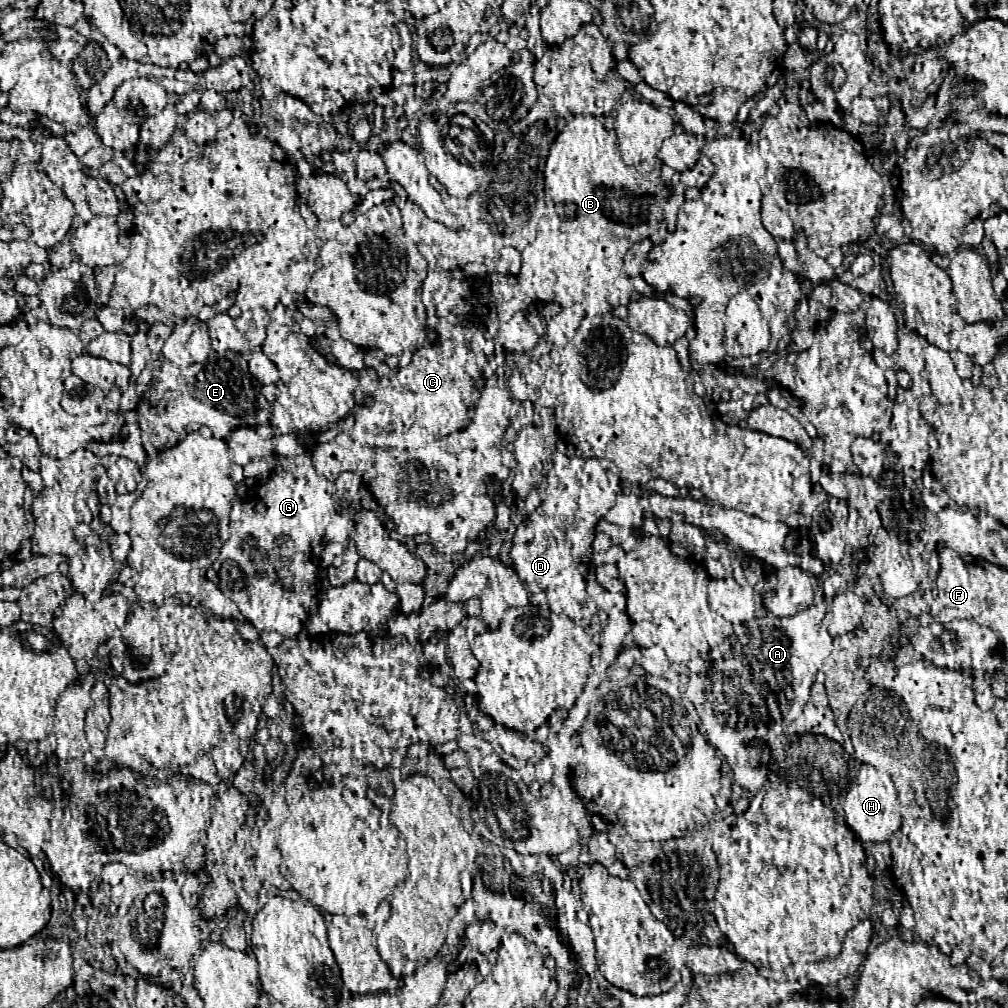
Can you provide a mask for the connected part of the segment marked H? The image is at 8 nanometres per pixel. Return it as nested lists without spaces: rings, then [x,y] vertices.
[[[868,764],[860,766],[858,778],[852,782],[848,794],[842,802],[846,824],[854,830],[854,834],[860,842],[887,842],[888,838],[900,828],[900,810],[896,800],[896,788],[892,784],[892,778]]]

